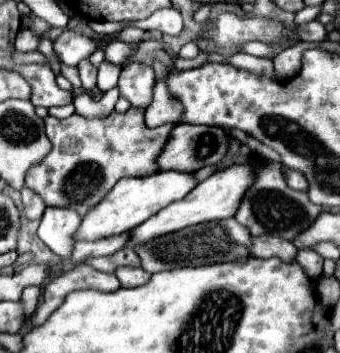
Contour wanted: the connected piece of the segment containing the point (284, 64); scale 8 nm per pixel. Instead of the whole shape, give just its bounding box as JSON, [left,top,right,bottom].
[274,42,318,80]

